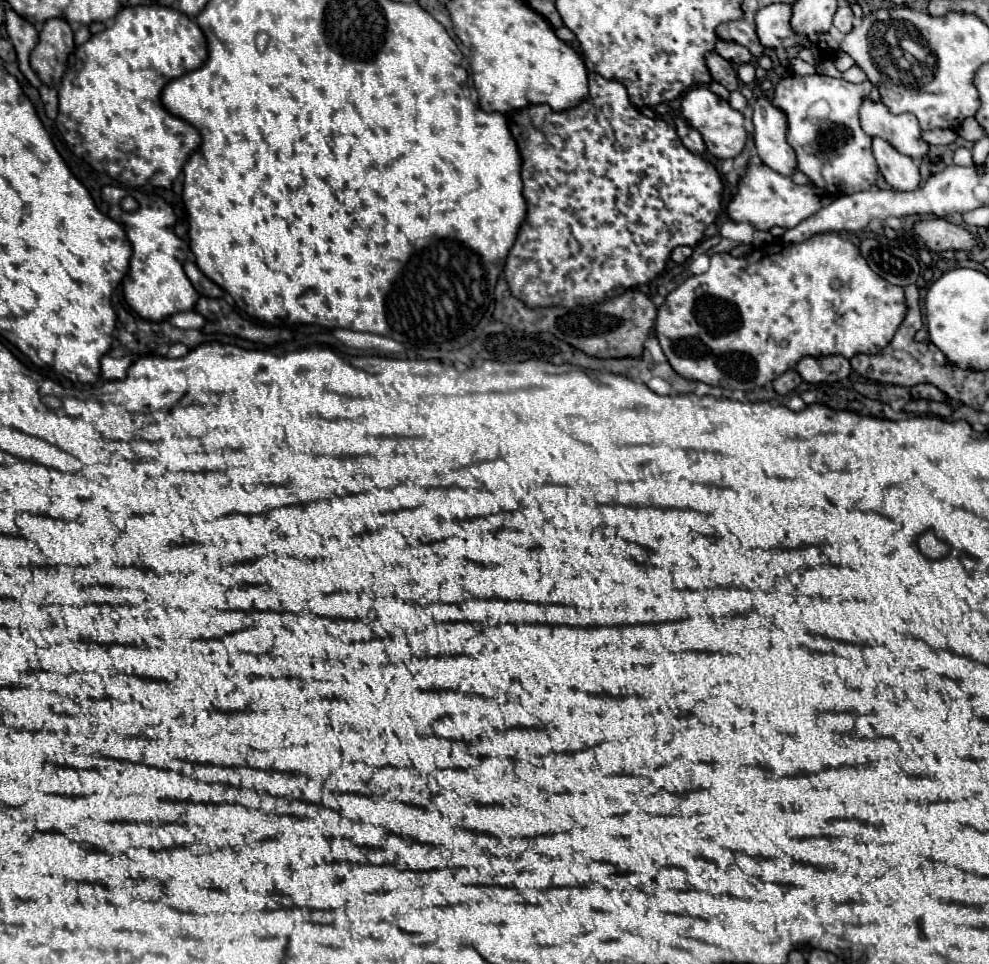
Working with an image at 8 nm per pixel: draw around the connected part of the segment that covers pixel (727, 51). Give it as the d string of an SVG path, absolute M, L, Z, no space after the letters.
M719 40L717 46L715 46L715 52L721 54L725 60L733 62L733 64L747 64L753 60L751 52L745 48L745 46L739 46L737 42L725 42L725 40Z

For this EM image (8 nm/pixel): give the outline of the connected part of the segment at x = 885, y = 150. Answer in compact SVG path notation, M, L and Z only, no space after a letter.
M879 136L873 138L873 156L887 184L891 184L895 190L915 190L917 188L919 168L913 164L909 156L897 152L895 146L889 144L885 138L879 138Z

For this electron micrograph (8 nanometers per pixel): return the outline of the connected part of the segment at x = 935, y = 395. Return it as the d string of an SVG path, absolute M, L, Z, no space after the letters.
M917 384L917 386L913 386L913 388L911 388L911 398L913 398L913 400L925 398L925 400L937 400L937 402L947 400L947 396L945 396L939 388L935 388L935 386L931 386L931 384Z

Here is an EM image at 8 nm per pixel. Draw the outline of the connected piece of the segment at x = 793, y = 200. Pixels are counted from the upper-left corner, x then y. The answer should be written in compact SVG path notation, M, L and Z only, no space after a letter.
M749 164L745 176L737 184L735 196L727 204L727 216L733 222L747 222L755 230L771 230L773 226L793 228L823 206L823 196L811 186L799 186L791 178L781 176L767 164Z

